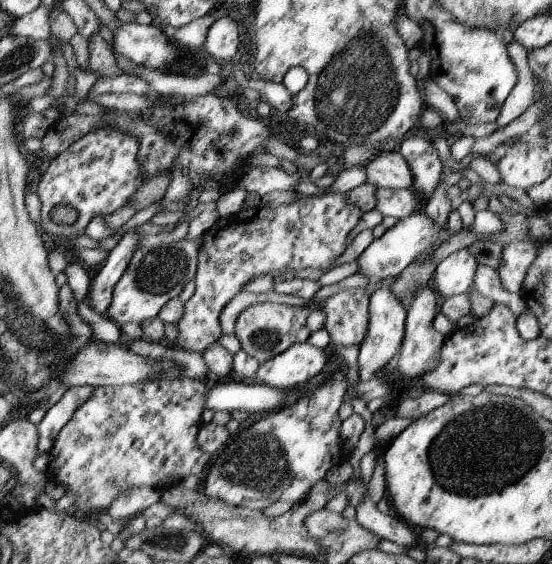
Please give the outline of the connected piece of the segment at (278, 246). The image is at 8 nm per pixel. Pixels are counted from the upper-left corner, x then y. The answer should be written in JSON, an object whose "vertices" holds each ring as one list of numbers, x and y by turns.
{"vertices":[[328,193,328,195,316,195,316,197,304,197,298,195,298,199,288,205,288,207,246,207,240,209,236,215,230,215,226,219,218,219,202,237,200,249,198,249,198,267,196,267,196,277,194,277,194,295,184,303,184,315,176,323,176,339,174,343,168,343,170,347,190,351,190,353,204,353,210,349,218,337,222,335,220,329,220,313,226,307,226,303,242,291,242,287,252,281,254,277,262,275,272,275,276,277,278,273,288,273,292,275,294,271,306,269,306,267,320,267,326,269,330,267,338,255,344,253,348,247,344,243,346,235,350,229,354,229,364,215,362,209,356,209,356,205,348,203,346,195,342,193]]}

